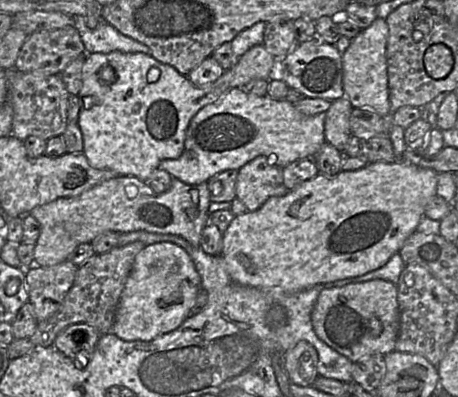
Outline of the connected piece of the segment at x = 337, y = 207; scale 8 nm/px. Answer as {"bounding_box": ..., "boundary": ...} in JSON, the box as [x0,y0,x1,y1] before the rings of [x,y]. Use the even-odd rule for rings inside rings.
{"bounding_box":[221,160,438,293],"boundary":[[[396,160],[393,163],[376,162],[368,163],[364,168],[353,171],[341,171],[334,176],[318,174],[314,178],[298,184],[283,196],[270,197],[259,209],[246,211],[237,215],[223,232],[223,247],[221,257],[225,261],[226,271],[235,283],[257,288],[279,287],[288,293],[296,293],[314,285],[334,282],[345,278],[362,276],[368,272],[384,266],[392,255],[399,253],[405,240],[417,231],[420,220],[425,216],[425,207],[429,200],[437,195],[438,173],[432,169],[422,168],[417,165]]]}

